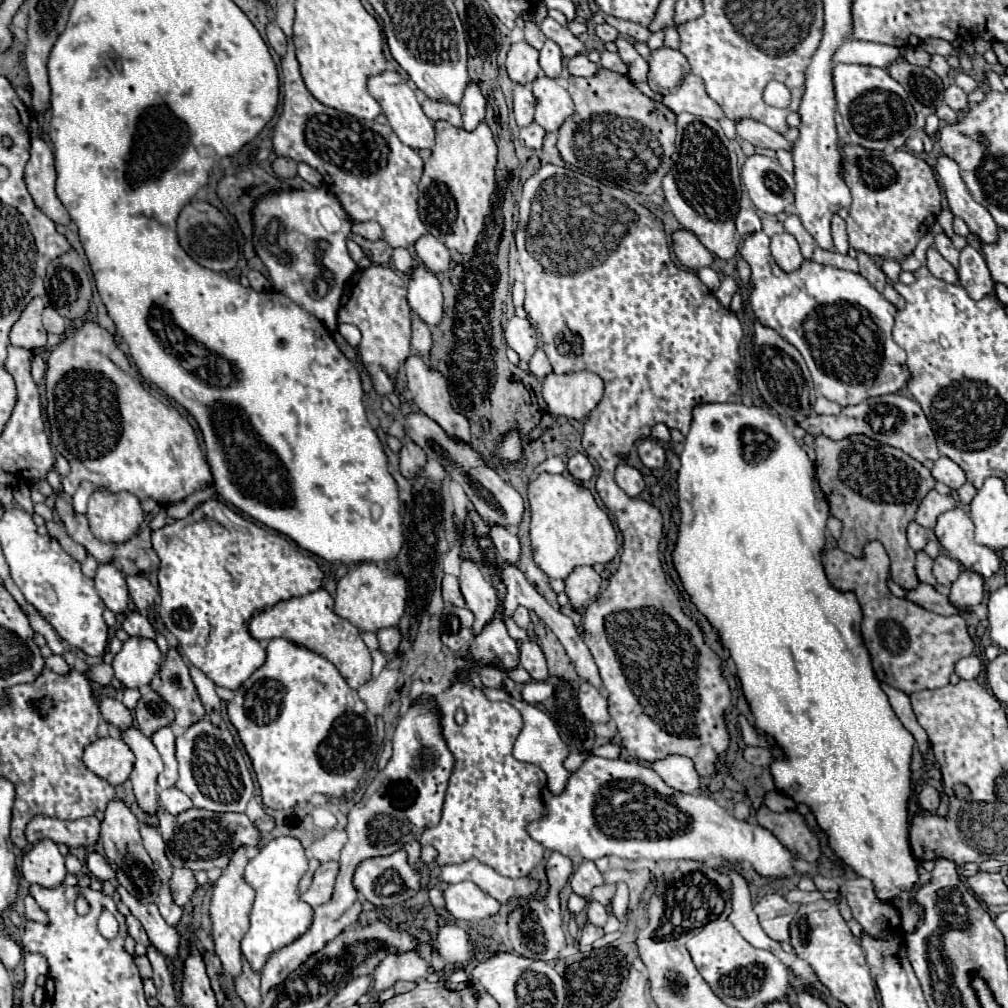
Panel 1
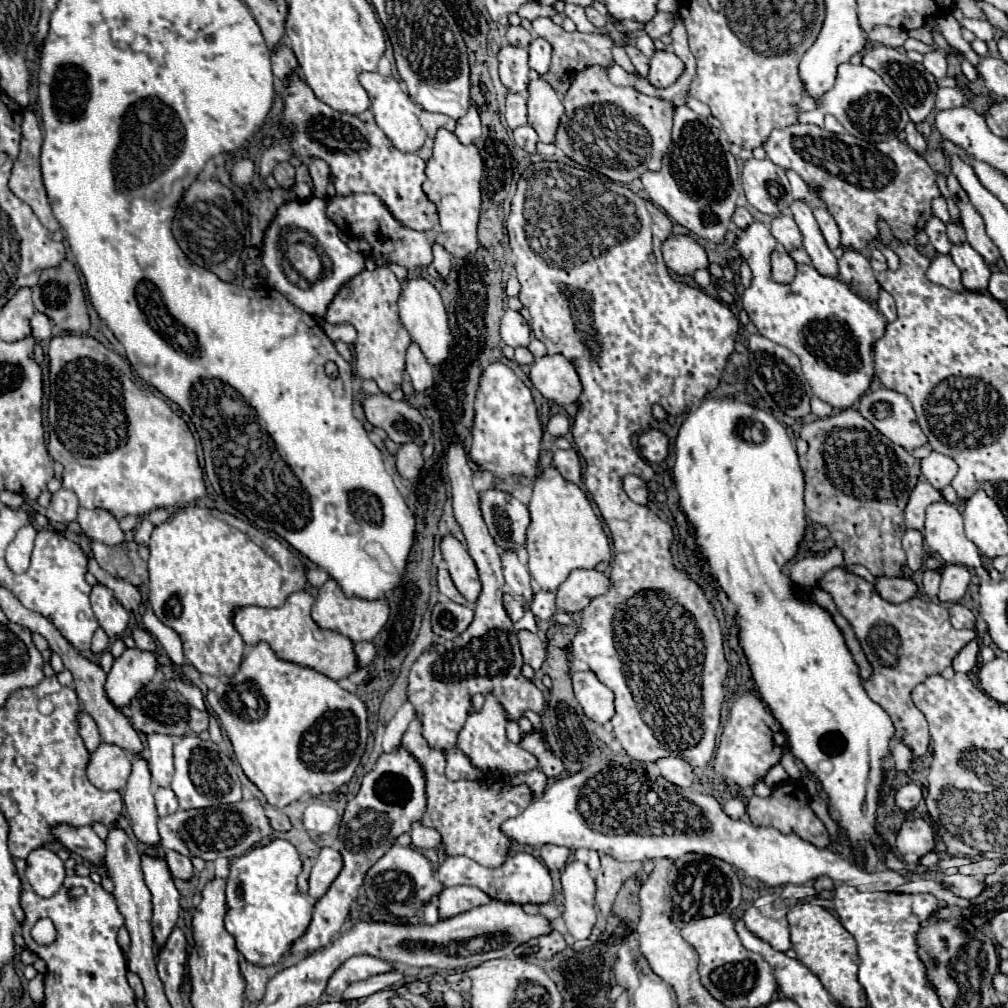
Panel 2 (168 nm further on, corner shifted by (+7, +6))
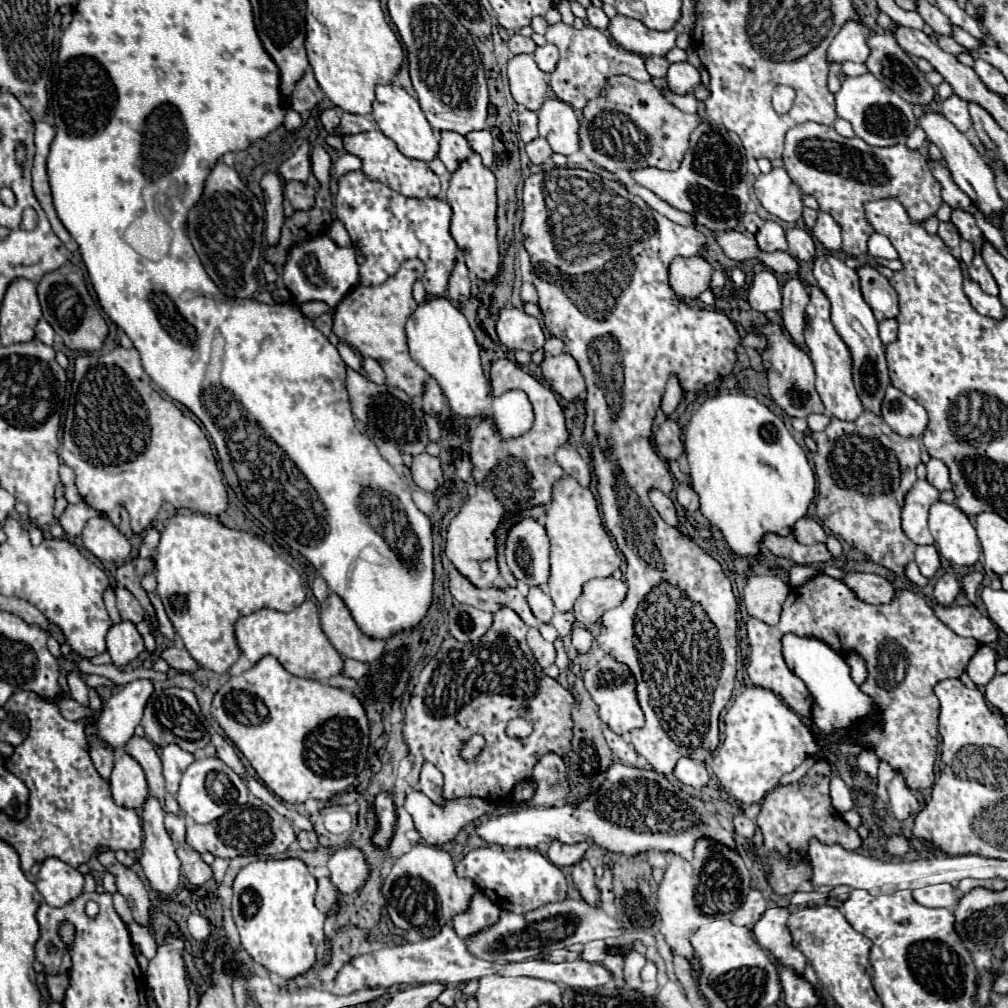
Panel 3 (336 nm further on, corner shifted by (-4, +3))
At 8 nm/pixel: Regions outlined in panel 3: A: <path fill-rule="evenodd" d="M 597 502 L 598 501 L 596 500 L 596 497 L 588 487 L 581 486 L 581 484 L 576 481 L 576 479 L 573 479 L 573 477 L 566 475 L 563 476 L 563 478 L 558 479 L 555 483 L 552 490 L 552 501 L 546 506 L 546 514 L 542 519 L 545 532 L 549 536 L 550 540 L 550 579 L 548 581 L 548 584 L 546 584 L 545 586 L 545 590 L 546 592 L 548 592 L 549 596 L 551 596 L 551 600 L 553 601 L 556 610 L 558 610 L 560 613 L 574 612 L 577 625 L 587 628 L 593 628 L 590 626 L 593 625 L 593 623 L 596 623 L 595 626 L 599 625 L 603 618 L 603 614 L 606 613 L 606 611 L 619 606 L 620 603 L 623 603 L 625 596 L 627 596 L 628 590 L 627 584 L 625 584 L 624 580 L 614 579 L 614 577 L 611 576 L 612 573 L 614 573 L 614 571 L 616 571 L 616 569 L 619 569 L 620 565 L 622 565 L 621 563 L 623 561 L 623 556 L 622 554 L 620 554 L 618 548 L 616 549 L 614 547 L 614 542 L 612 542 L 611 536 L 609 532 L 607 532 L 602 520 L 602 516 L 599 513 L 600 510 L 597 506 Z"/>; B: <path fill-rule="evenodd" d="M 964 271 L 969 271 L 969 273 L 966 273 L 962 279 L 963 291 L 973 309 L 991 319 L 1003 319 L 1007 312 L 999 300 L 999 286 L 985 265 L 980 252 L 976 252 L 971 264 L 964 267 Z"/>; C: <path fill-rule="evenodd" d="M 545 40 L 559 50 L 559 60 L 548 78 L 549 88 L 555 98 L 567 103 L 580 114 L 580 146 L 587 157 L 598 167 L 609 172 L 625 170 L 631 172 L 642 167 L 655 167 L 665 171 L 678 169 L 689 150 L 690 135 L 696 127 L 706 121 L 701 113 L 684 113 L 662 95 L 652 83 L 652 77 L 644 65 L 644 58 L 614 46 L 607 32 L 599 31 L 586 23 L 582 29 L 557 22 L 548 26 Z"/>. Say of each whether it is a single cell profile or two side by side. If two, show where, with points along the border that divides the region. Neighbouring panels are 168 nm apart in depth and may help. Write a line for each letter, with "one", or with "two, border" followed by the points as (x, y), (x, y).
A: two, border (610, 576), (591, 578), (583, 586), (581, 594), (574, 602), (574, 611)
B: two, border (965, 276), (969, 277), (985, 292), (998, 296)
C: two, border (650, 81), (616, 74), (605, 83), (604, 89), (581, 110), (580, 114)

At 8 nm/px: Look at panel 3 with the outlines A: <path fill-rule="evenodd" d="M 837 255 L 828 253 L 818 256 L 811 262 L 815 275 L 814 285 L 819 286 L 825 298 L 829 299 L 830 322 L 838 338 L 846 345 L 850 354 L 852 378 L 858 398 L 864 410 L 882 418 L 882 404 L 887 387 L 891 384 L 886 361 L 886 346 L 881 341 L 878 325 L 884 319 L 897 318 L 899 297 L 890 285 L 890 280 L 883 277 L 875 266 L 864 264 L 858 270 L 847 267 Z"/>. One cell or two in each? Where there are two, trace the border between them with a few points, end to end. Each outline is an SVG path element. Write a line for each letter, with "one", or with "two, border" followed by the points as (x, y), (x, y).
A: two, border (857, 270), (856, 275), (862, 298), (878, 322)

